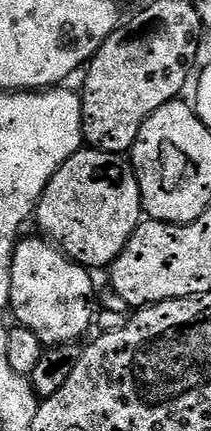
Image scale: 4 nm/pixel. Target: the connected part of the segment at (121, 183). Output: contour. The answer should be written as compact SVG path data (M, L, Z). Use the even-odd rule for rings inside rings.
M81 149L65 161L54 173L45 187L34 214L34 223L41 227L43 234L55 243L74 263L82 263L89 269L111 268L115 259L126 249L134 229L142 222L144 202L140 182L131 162L124 155L109 151Z

